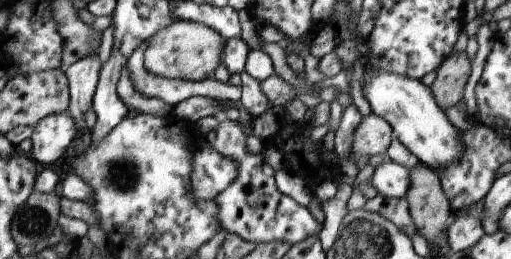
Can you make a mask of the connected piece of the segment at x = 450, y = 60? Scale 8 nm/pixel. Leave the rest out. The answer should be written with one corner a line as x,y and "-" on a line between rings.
454,52
436,68
436,78
429,87
434,102
442,111
456,105
463,98
463,88
470,74
470,60
466,52

